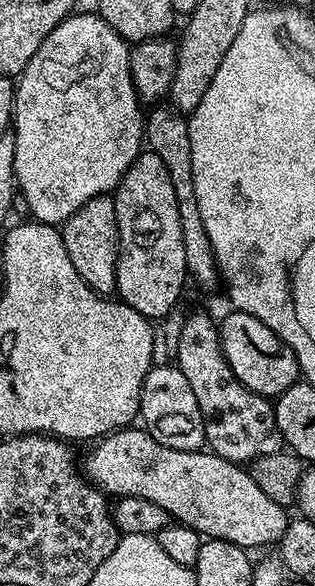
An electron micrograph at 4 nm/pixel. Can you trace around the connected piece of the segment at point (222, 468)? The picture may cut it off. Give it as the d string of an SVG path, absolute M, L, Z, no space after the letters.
M125 428L113 430L111 434L99 439L92 455L82 466L89 482L109 496L142 496L142 500L154 500L158 508L166 508L169 519L179 525L194 528L205 539L221 538L230 544L245 548L252 546L272 546L279 543L282 532L288 526L290 514L285 507L274 504L258 484L254 484L251 473L243 465L226 460L222 456L201 448L192 451L179 451L178 448L163 446L149 434L147 429Z

